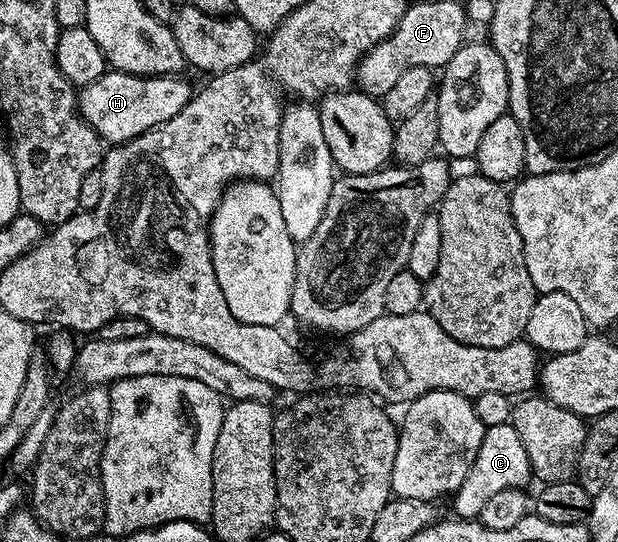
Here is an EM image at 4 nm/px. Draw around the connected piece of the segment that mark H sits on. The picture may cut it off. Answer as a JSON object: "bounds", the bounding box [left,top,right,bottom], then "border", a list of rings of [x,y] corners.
{"bounds":[78,69,193,145],"border":[[[108,69],[97,81],[78,92],[78,114],[103,141],[111,145],[128,143],[133,137],[177,117],[191,99],[193,86],[178,74],[130,75],[124,71]]]}

